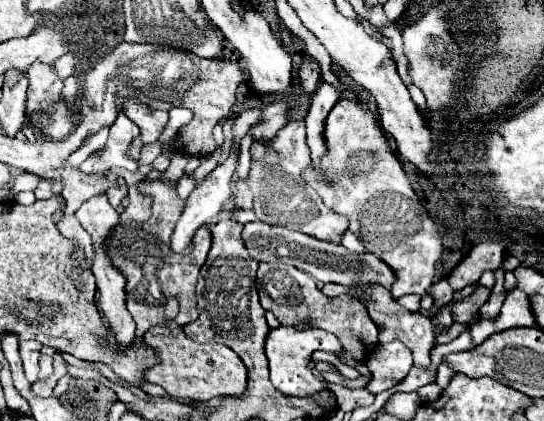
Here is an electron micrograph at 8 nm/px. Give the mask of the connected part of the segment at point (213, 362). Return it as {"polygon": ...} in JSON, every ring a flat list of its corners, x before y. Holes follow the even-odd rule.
{"polygon":[[156,330,146,332,144,342,148,342,148,346,154,350,160,350,160,364,148,370,148,382,162,386,172,398,192,398,206,402,214,396,240,396,246,388,246,366,228,346,198,344,186,334,162,336],[222,382,228,382,228,386,218,386]]}

